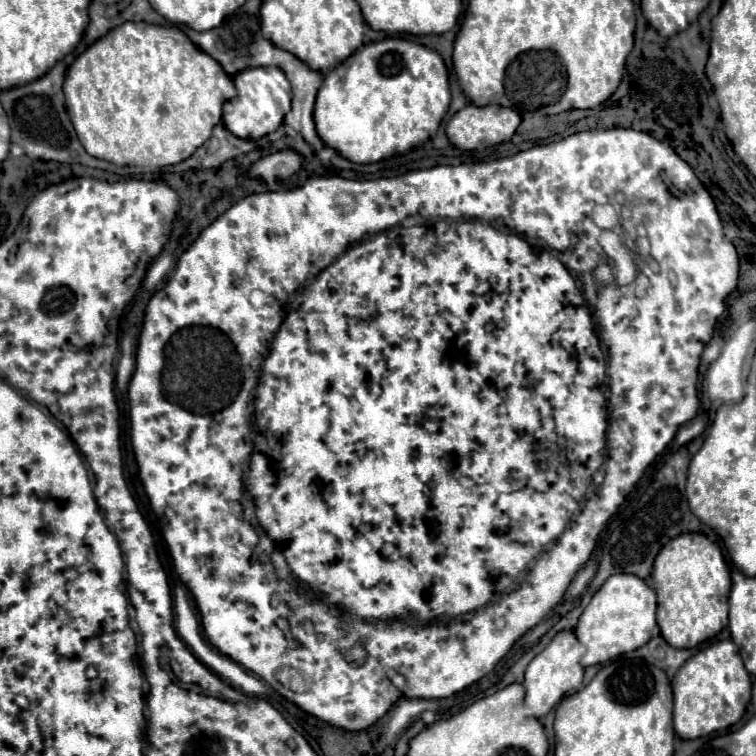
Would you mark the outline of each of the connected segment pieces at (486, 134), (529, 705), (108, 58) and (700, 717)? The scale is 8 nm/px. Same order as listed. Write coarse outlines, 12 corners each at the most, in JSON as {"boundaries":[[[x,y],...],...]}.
{"boundaries":[[[467,105],[447,125],[449,141],[483,151],[511,141],[521,115]],[[559,631],[529,663],[525,713],[545,717],[583,685],[585,647]],[[123,23],[79,55],[85,151],[191,157],[235,97],[179,27]],[[715,641],[673,677],[673,727],[697,739],[751,699],[739,647]]]}

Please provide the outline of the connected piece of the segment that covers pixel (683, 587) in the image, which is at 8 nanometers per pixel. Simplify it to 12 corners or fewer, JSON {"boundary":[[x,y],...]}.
{"boundary":[[703,533],[653,565],[657,625],[697,647],[727,625],[729,567]]}

